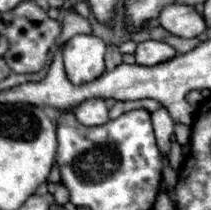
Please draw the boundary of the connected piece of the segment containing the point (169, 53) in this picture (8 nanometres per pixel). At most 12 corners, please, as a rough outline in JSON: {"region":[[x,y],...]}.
{"region":[[146,40],[134,56],[140,66],[156,66],[174,58],[166,42]]}

